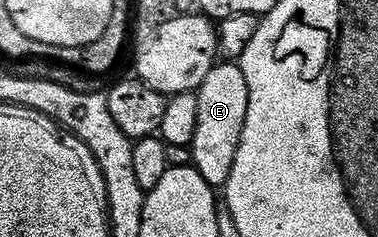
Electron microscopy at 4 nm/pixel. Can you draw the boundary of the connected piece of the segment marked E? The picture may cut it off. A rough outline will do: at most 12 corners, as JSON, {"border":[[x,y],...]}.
{"border":[[216,62],[195,92],[190,163],[227,183],[245,126],[249,86]]}

